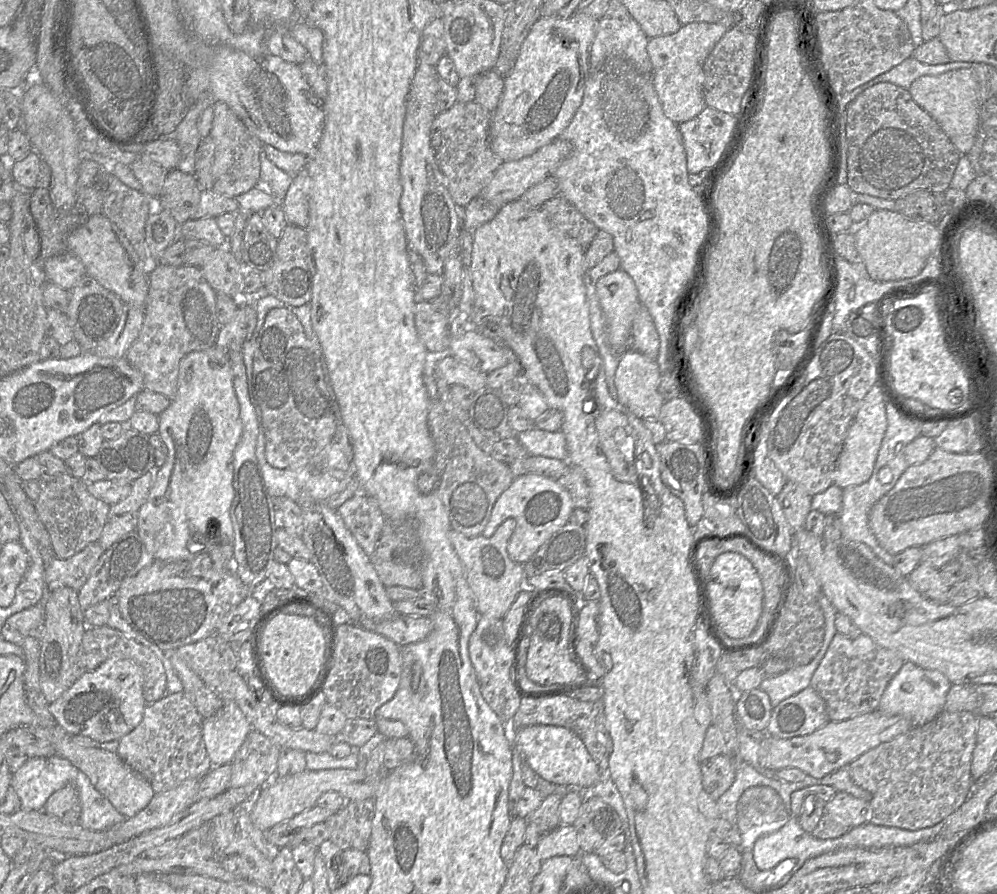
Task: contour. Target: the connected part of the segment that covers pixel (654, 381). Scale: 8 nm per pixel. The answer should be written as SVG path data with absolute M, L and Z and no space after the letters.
M627 349L620 356L615 373L618 401L642 420L660 420L665 400L659 391L662 373L656 359L650 359L634 349Z

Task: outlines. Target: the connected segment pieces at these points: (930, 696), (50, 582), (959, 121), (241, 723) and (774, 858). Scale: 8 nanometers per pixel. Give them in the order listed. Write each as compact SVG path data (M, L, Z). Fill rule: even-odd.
M904 662L885 688L878 711L889 716L903 716L915 727L926 725L943 712L951 685L950 681L937 670L927 670L912 662Z
M92 542L67 559L53 557L44 567L47 592L61 587L70 587L79 591L104 551L99 542Z
M957 69L937 76L921 76L908 89L914 102L940 126L950 141L966 155L978 134L979 103L977 75L972 69Z
M224 700L215 714L203 719L202 736L212 765L230 763L251 730L237 703Z
M796 819L774 833L758 838L752 853L756 866L762 870L771 870L781 861L797 858L797 846L802 839L797 837Z

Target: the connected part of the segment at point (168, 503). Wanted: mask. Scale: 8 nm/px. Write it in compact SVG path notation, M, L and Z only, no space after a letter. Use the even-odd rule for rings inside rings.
M214 345L185 355L180 361L177 386L171 404L158 416L158 433L168 448L168 456L157 470L148 499L139 510L137 532L155 560L193 559L200 553L208 553L216 569L233 569L234 531L230 516L234 499L233 455L243 426L228 351Z

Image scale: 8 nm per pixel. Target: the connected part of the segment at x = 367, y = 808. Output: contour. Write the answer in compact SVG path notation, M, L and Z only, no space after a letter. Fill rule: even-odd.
M374 799L346 801L324 823L330 838L341 850L367 851L375 814Z

